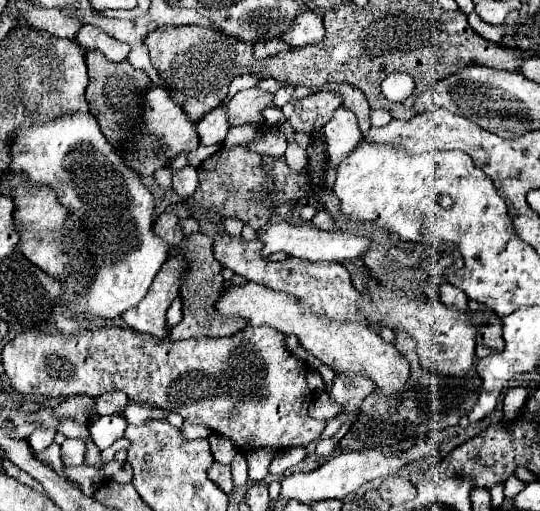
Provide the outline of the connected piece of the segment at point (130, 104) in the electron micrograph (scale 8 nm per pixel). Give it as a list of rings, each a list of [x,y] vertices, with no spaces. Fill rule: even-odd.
[[[87,51],[85,63],[87,63],[87,71],[89,71],[89,85],[85,89],[85,99],[89,103],[91,115],[97,117],[97,123],[99,123],[103,135],[107,137],[107,141],[113,145],[119,145],[119,141],[123,141],[123,137],[125,137],[123,133],[127,133],[127,129],[131,127],[131,121],[137,121],[137,115],[141,111],[139,109],[141,95],[143,95],[143,91],[147,91],[151,87],[149,77],[145,75],[145,71],[133,69],[131,63],[127,63],[127,61],[119,61],[119,63],[109,61],[99,51]]]

